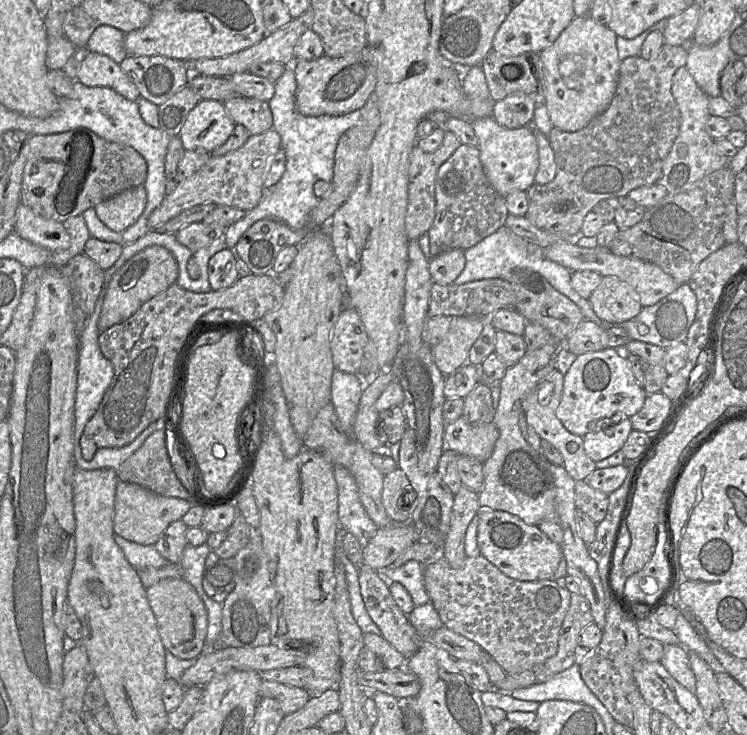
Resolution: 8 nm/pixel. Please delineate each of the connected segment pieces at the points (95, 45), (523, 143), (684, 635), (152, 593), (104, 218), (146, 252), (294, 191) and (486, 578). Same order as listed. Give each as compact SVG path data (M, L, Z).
M98 26L89 37L86 49L110 57L116 64L120 64L127 56L124 47L124 33L109 26Z
M491 116L469 122L478 139L481 164L494 189L504 198L513 191L527 191L535 183L539 167L538 145L531 125L507 129Z
M678 613L672 631L677 636L679 645L683 646L688 652L697 654L715 673L725 672L715 655L697 635L691 624L680 613Z
M166 578L146 589L165 650L180 659L198 658L206 640L208 615L195 588L183 579Z
M139 185L100 202L94 209L103 224L114 232L122 233L136 223L146 201L144 185Z
M154 245L135 254L114 273L109 282L97 323L99 332L130 318L144 303L173 285L177 277L178 265L168 249Z
M286 67L275 82L274 95L267 101L273 118L272 129L280 135L281 148L286 156L285 171L274 186L263 188L262 198L255 208L245 212L242 219L226 228L224 237L227 248L233 249L243 233L261 219L282 222L292 229L303 229L311 210L320 200L313 192L314 183L318 180L332 181L338 140L360 120L360 110L343 115L304 116L295 106L296 89L293 68Z
M482 554L466 557L461 568L453 568L438 556L424 565L424 585L430 601L443 625L478 644L504 670L506 675L519 674L532 668L557 652L560 629L569 608L571 593L554 580L519 581L508 577Z

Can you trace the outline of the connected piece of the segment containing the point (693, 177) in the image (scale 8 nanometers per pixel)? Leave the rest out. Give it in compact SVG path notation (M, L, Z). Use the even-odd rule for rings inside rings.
M685 66L679 68L672 79L672 95L681 114L678 136L662 164L662 176L657 184L666 188L667 194L678 194L689 190L705 175L729 166L730 158L721 153L705 125L710 117L710 97L697 85Z

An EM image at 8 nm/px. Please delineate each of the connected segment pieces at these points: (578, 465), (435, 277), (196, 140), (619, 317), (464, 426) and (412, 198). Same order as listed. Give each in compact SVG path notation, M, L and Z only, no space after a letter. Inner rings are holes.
M555 368L536 388L525 398L523 413L528 423L534 428L541 439L550 442L562 455L563 467L575 480L587 480L596 469L595 462L591 460L585 450L583 437L570 433L556 415L563 392L564 376Z
M452 249L429 259L429 272L433 283L450 285L465 267L464 250Z
M201 99L188 113L178 136L184 150L210 153L229 138L234 127L222 102Z
M613 276L602 278L589 301L597 317L606 325L619 325L631 320L643 308L634 289Z
M460 417L446 424L443 439L448 449L484 463L493 453L499 430L493 422L473 424Z
M449 131L444 134L441 146L433 153L425 153L416 146L409 155L408 205L405 216L405 230L409 240L418 240L427 233L435 217L435 179L439 167L459 148L461 142Z

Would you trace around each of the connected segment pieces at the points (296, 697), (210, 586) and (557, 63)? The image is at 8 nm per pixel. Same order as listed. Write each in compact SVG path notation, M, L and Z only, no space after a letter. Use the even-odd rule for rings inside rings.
M263 681L259 695L260 698L275 699L285 716L301 709L311 698L304 688L291 687L275 681Z
M233 558L219 559L213 566L204 569L202 587L208 597L222 603L235 586L235 560Z
M589 15L575 17L558 39L539 53L545 104L553 127L576 132L610 105L618 83L620 59L617 35Z

